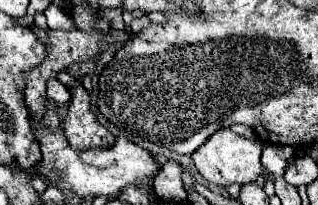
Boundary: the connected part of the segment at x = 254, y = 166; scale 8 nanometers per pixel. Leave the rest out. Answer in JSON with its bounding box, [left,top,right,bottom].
[192,129,262,187]

